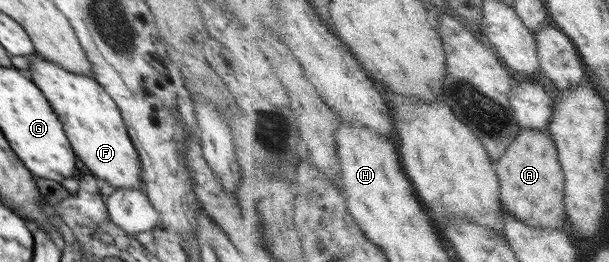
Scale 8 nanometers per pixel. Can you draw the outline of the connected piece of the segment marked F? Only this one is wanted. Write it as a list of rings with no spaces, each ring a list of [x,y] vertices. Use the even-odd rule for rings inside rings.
[[[48,60],[31,61],[31,76],[59,117],[68,141],[92,174],[115,189],[143,190],[140,158],[128,135],[119,107],[95,78],[69,72]]]

